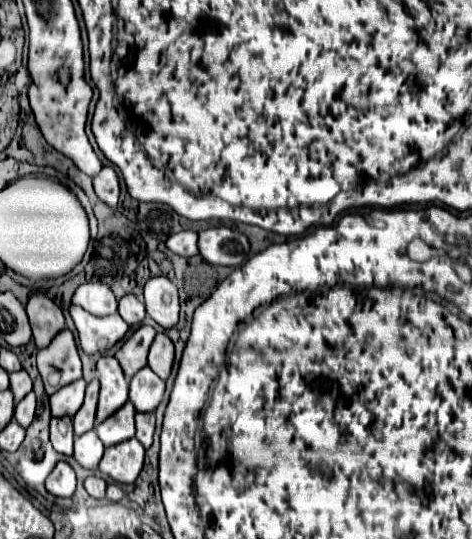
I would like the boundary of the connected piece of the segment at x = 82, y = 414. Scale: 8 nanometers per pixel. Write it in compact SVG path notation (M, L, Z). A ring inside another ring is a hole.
M94 379L86 387L84 405L74 415L74 433L76 435L84 435L86 431L90 431L94 427L94 415L96 415L96 403L98 403L98 387L100 387L98 379Z

